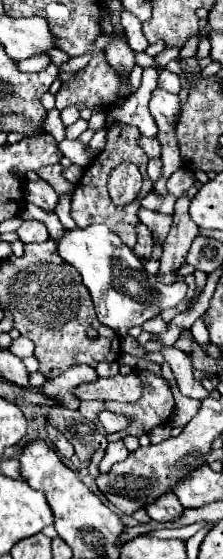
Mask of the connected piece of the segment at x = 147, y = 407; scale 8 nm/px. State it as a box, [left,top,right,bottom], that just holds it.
[78,377,174,441]

